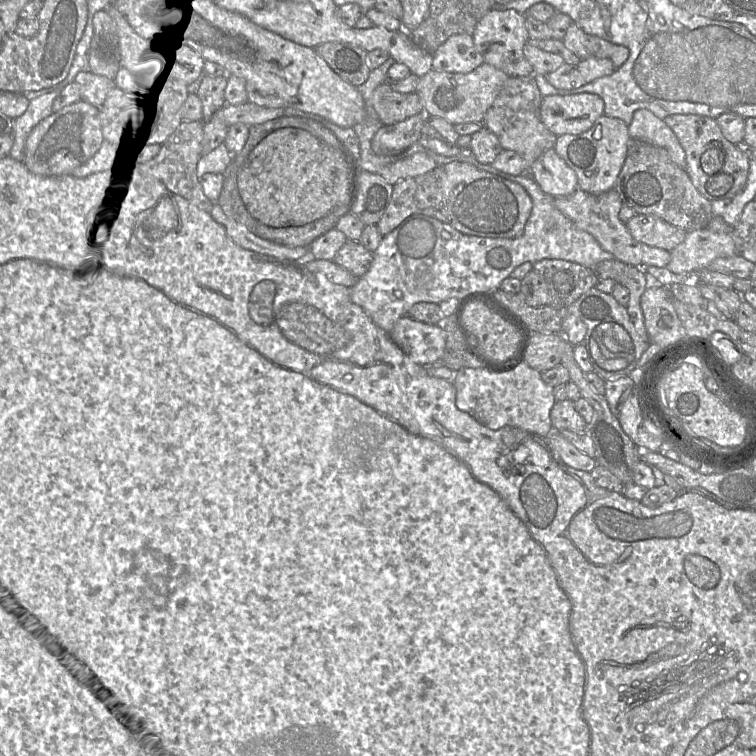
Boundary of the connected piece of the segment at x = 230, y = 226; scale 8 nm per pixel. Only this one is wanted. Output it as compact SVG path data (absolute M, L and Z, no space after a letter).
M214 203L211 213L212 218L223 225L229 237L240 247L252 250L277 260L305 260L309 257L308 247L290 247L262 239L244 225L228 217L218 203Z

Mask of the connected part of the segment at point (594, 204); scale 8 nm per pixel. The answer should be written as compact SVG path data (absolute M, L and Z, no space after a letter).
M579 188L569 196L555 197L554 205L578 229L591 234L605 251L614 255L615 259L640 268L667 267L670 252L636 241L627 229L626 223L619 219L623 203L614 189L601 194L592 194Z

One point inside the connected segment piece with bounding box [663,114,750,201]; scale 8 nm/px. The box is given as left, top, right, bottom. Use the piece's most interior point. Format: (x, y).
(717, 168)

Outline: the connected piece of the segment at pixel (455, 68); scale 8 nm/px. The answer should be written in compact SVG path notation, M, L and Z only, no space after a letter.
M456 34L449 37L433 54L432 70L469 73L483 63L484 58L477 51L473 37Z

